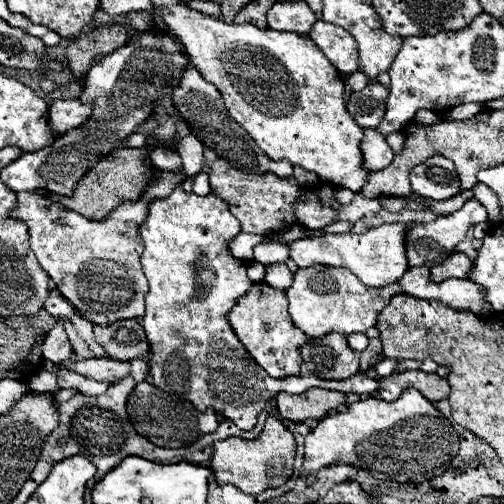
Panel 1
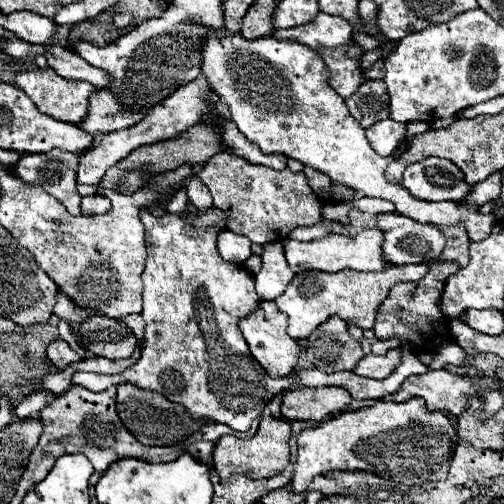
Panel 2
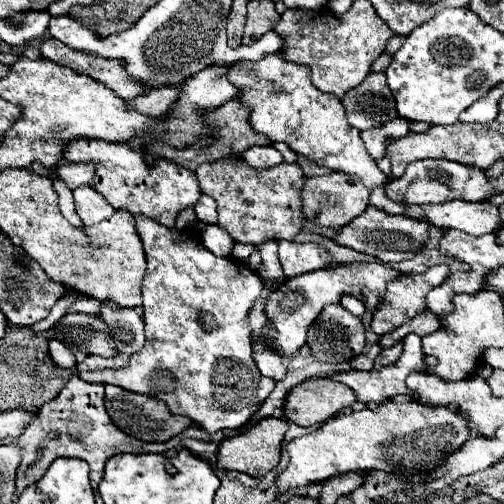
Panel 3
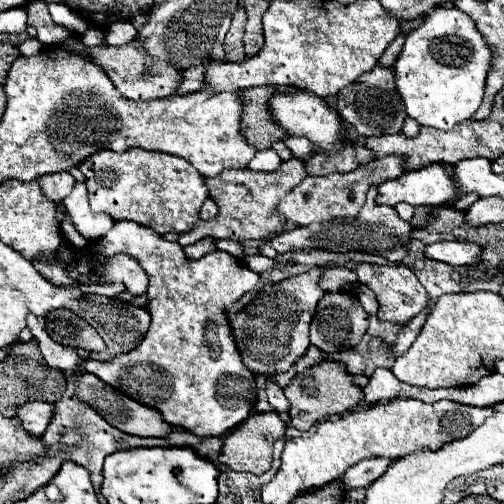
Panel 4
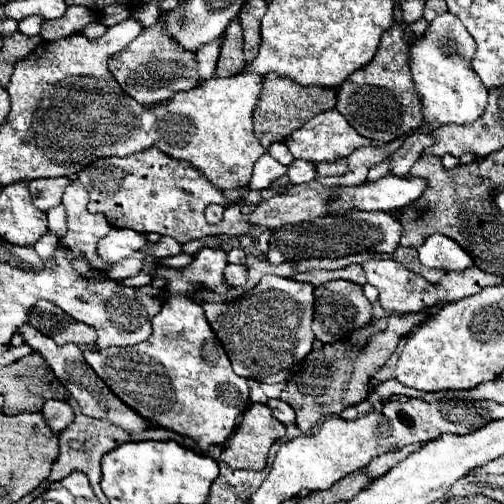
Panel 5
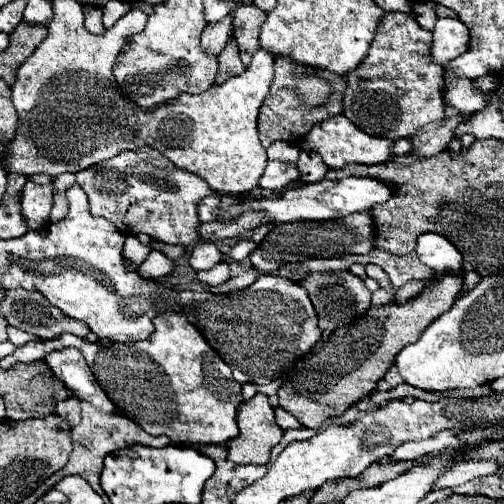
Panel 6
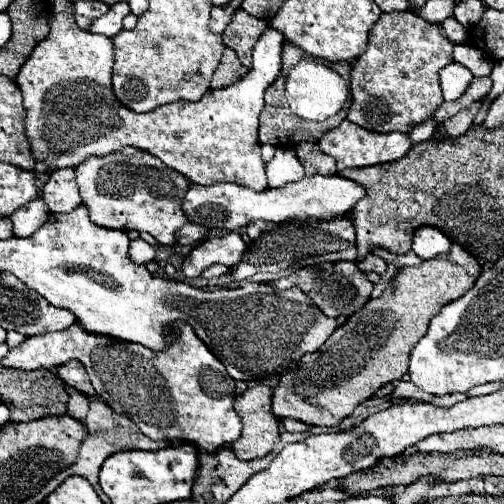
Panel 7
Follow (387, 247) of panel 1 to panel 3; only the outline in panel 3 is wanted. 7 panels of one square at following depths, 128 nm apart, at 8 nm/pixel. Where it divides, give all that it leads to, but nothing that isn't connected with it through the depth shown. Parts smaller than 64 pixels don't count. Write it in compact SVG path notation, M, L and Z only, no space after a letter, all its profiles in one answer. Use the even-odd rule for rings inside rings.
M288 240L278 242L278 258L282 264L282 272L286 278L294 278L304 272L320 270L324 266L332 266L330 254L322 250L318 244L294 244Z

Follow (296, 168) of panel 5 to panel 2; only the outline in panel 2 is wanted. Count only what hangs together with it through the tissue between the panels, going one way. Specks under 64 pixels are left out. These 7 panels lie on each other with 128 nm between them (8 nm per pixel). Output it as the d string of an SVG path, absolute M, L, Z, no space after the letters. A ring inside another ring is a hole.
M220 152L196 174L210 190L216 206L226 214L228 230L250 238L254 244L282 242L298 226L314 226L322 220L320 200L302 172L254 166L230 152Z

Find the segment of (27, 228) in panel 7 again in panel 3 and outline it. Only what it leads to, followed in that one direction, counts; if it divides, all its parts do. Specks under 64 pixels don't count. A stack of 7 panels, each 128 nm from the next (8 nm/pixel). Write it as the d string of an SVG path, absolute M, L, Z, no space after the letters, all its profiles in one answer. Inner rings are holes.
M62 164L54 168L54 176L62 180L70 190L76 190L80 184L92 182L92 166L90 164Z

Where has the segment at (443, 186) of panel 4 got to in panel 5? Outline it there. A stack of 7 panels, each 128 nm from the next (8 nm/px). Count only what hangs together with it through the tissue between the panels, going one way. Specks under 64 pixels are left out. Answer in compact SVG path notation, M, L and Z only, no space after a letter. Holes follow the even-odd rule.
M382 176L374 182L364 182L358 186L342 186L336 200L328 202L330 214L342 214L348 210L384 210L394 212L412 200L416 200L426 190L426 180L422 178L398 178Z

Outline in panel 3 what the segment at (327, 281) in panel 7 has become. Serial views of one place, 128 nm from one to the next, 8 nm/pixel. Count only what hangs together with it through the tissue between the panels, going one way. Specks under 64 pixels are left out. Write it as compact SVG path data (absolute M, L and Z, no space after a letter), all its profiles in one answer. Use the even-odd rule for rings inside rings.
M328 304L308 328L308 346L320 362L344 362L362 354L366 328L342 304Z

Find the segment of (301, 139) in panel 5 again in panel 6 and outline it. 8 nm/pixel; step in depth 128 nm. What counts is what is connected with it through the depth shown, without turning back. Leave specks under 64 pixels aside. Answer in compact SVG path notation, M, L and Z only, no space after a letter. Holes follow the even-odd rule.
M334 116L332 120L326 120L322 124L318 124L318 128L312 128L312 132L308 132L306 140L300 142L302 150L312 150L318 152L324 160L324 164L332 170L340 170L346 164L380 164L380 162L388 162L392 158L392 148L394 142L386 140L386 138L376 138L376 136L368 136L366 132L362 132L360 128L356 128L346 116Z

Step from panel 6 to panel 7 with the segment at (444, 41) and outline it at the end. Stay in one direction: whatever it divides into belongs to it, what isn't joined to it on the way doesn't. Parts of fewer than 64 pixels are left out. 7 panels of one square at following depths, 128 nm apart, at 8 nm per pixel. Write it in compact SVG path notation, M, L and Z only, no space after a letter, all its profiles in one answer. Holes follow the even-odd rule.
M456 18L444 20L442 26L444 26L444 32L446 32L446 36L448 36L450 40L454 40L454 42L458 42L458 44L466 40L466 28L464 28Z

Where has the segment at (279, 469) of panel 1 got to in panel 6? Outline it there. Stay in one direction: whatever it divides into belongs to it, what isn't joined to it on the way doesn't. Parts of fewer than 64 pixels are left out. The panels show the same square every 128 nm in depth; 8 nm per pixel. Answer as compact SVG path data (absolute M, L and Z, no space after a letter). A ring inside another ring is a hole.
M256 394L252 400L242 402L238 408L240 436L228 442L228 458L236 464L268 464L270 450L282 440L282 428L274 422L274 408L266 394Z

